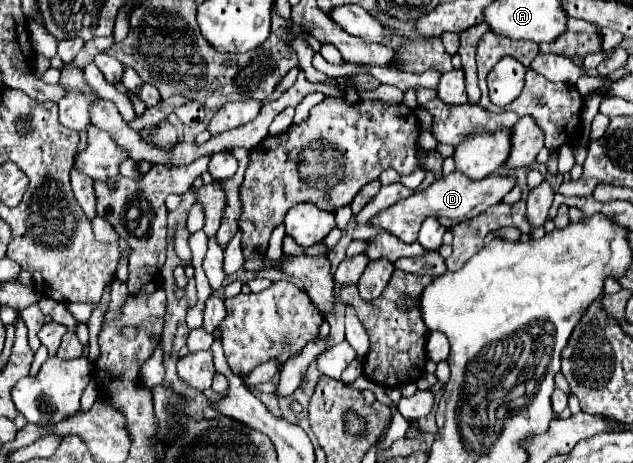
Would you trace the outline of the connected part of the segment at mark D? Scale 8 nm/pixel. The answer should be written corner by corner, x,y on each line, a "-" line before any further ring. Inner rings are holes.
454,171
446,177
436,179
428,189
418,191
418,193
414,193
412,197
408,197
404,201
398,201
398,205
392,205
390,209
384,209
382,213
378,213
378,217
370,219
370,225
400,237
400,241
414,243
416,237
418,237
420,223
426,217
434,217
446,229
450,229
450,227
454,227
454,223
472,219
472,217
484,213
488,207
500,203
502,197
514,187
514,183
516,183
514,177
494,177
494,175
490,175
486,179
480,179
480,181
470,181
462,173

